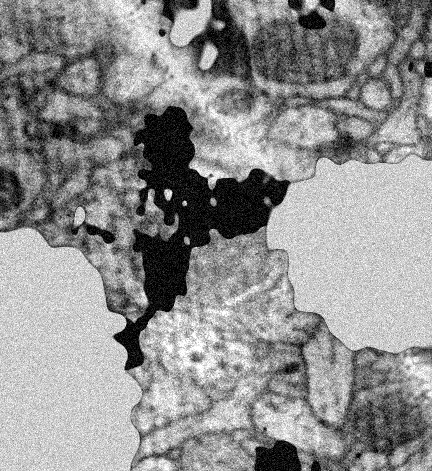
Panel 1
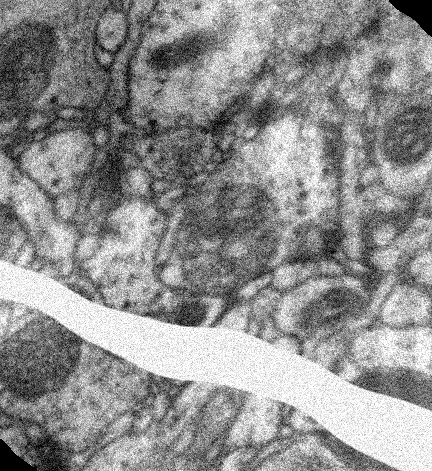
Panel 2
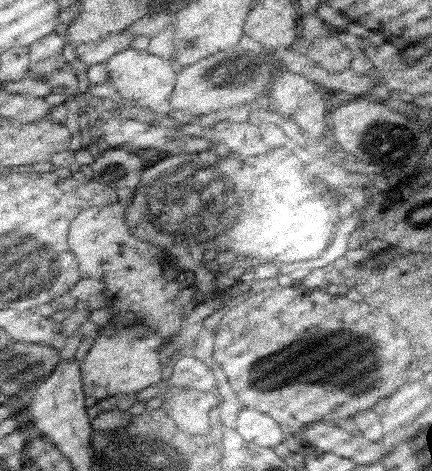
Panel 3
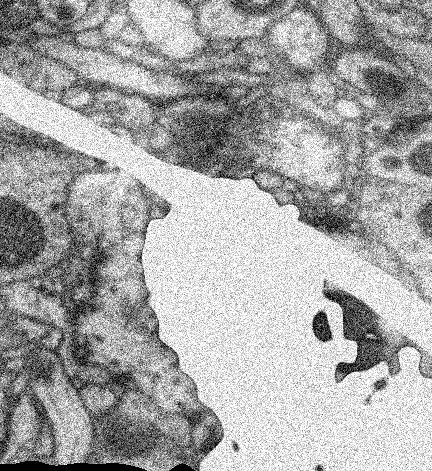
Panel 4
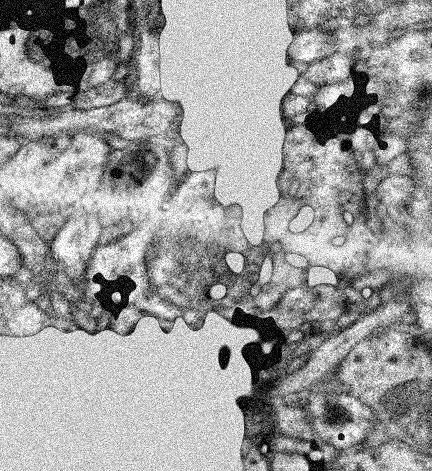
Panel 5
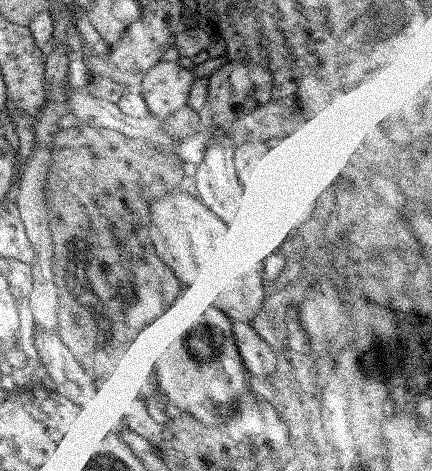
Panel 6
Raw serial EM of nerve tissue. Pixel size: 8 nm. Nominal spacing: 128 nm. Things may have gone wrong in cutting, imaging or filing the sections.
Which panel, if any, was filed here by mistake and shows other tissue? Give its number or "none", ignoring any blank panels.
6

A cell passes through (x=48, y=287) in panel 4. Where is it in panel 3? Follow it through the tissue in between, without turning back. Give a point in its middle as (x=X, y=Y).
(x=25, y=327)

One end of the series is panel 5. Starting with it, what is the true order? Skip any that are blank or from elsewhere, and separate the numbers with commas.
5, 1, 2, 3, 4

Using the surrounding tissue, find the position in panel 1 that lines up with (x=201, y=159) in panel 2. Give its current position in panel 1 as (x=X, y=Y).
(x=162, y=322)

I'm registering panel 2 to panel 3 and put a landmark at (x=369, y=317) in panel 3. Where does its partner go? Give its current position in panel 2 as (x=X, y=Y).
(x=273, y=28)

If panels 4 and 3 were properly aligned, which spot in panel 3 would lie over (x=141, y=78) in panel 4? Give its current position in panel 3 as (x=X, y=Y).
(x=132, y=143)

